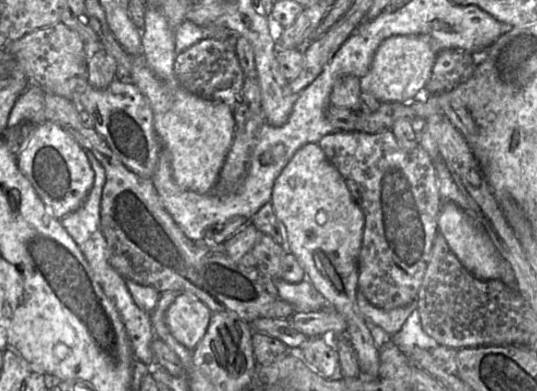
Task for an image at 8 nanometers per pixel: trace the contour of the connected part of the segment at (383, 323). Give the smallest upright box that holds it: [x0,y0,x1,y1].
[356,289,417,335]

